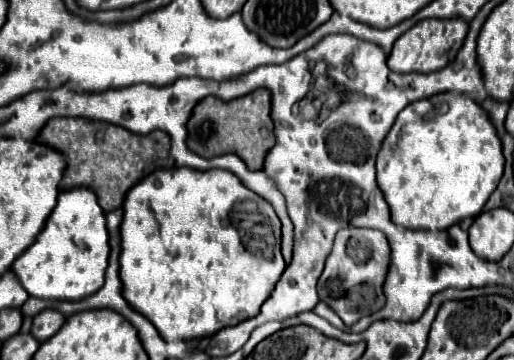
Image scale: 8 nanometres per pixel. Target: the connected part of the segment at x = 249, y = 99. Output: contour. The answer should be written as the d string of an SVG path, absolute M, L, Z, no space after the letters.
M257 89L249 95L237 97L233 101L221 101L217 97L205 97L199 101L187 123L187 147L205 157L219 157L225 153L235 153L249 171L259 171L263 167L263 157L269 147L275 145L273 123L269 117L269 91Z

